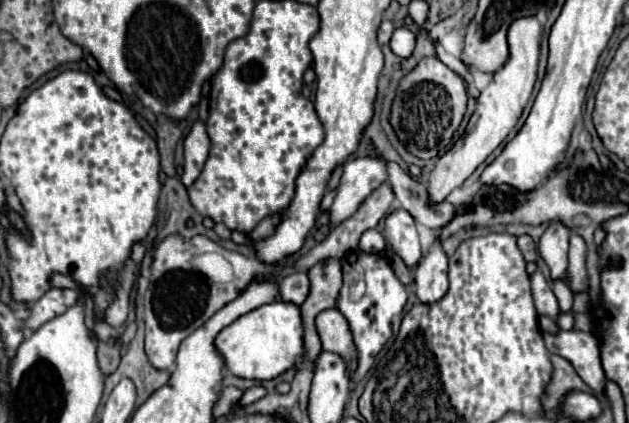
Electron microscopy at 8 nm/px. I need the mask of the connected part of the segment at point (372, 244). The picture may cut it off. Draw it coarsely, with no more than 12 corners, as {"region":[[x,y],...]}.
{"region":[[367,230],[361,236],[363,252],[383,252],[385,238],[379,230]]}

